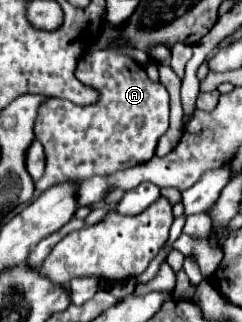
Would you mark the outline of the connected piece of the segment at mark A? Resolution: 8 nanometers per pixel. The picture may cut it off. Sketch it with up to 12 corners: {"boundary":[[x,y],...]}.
{"boundary":[[93,51],[75,76],[95,105],[47,99],[45,175],[111,175],[155,155],[169,93],[135,59]]}

